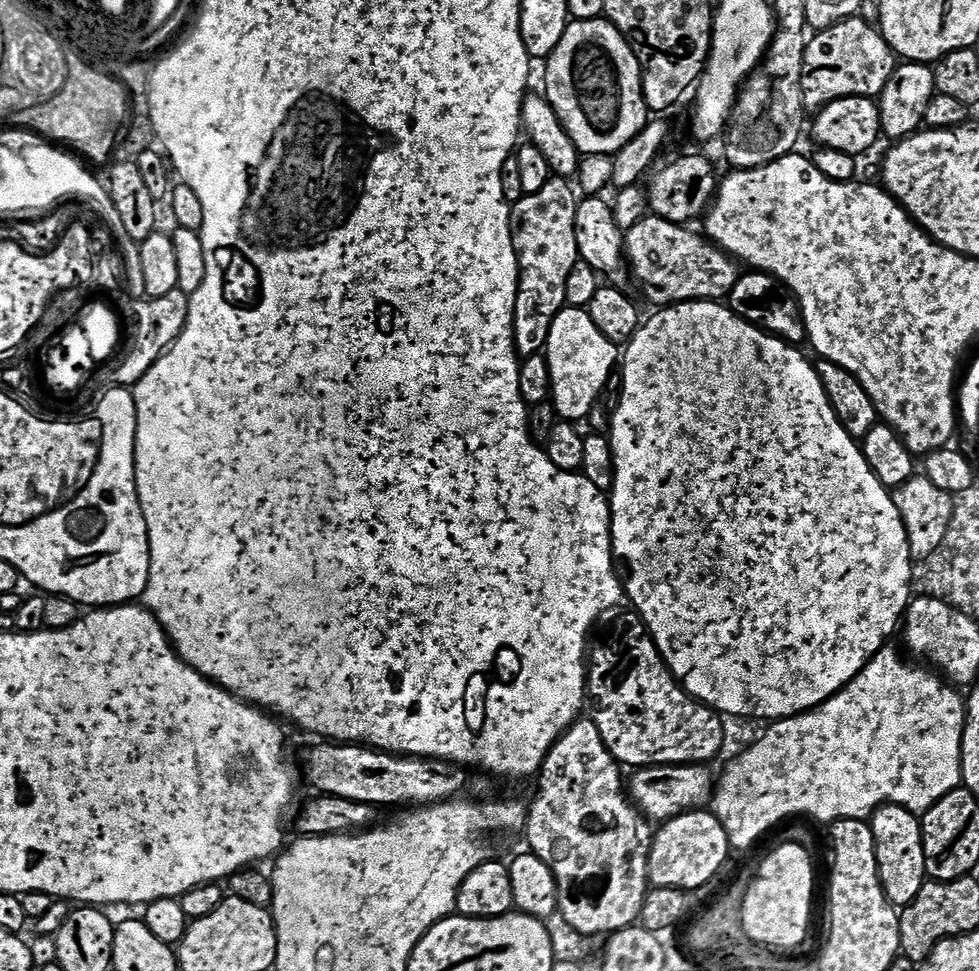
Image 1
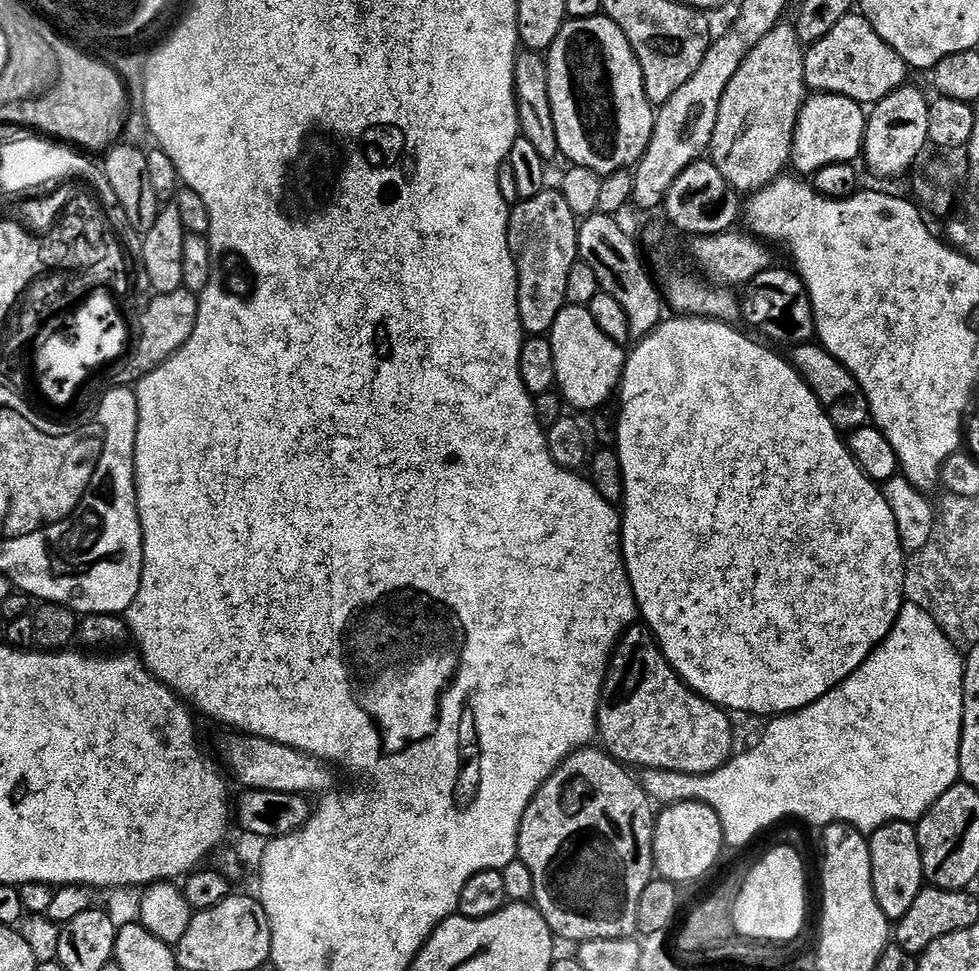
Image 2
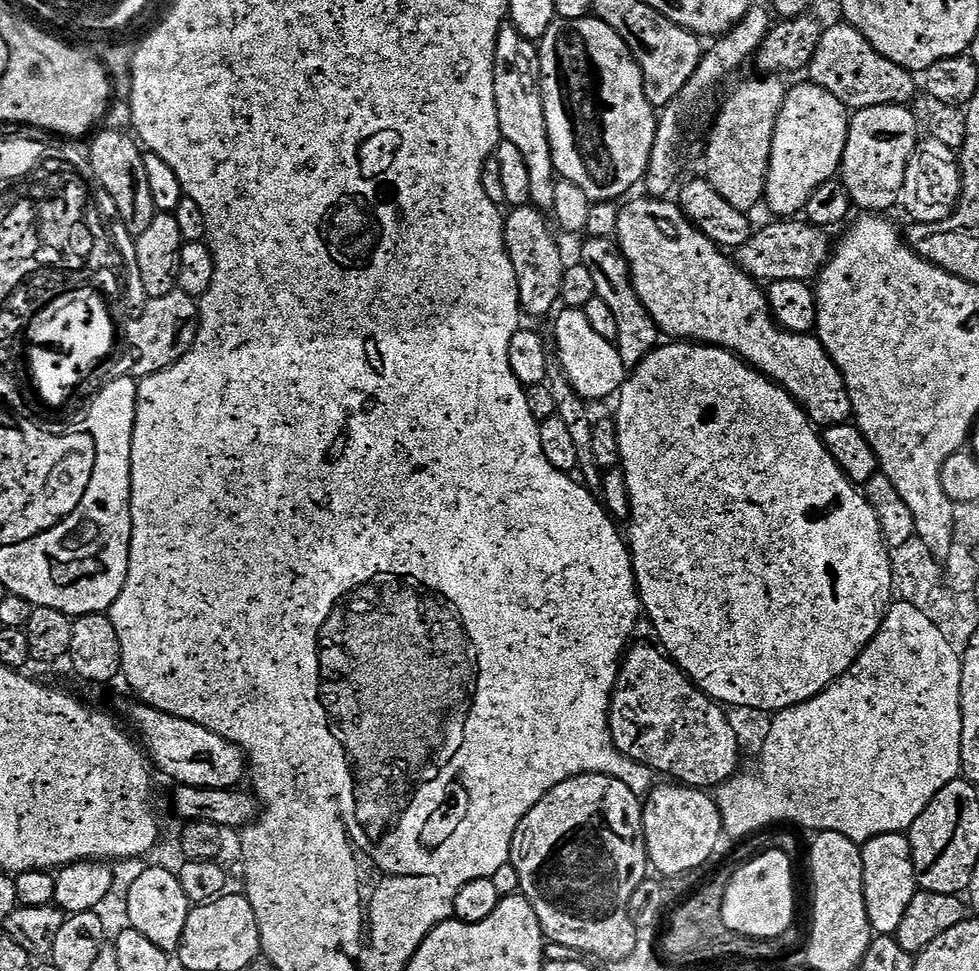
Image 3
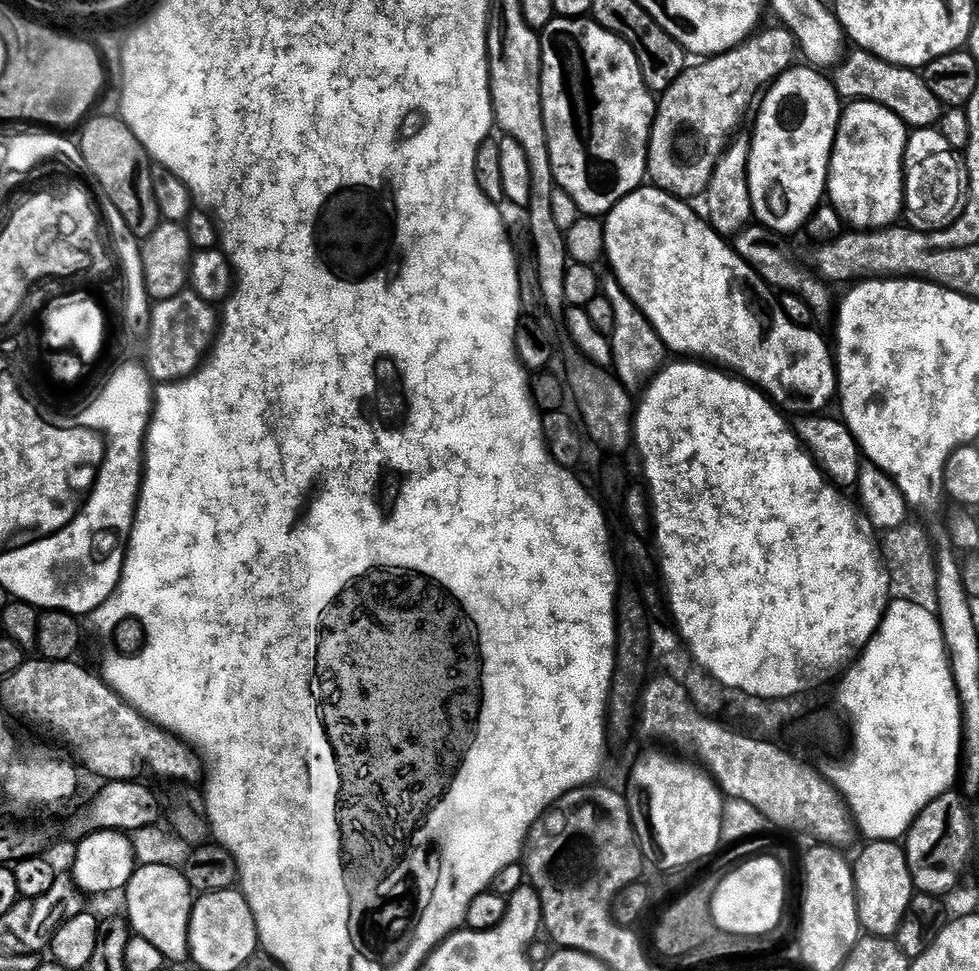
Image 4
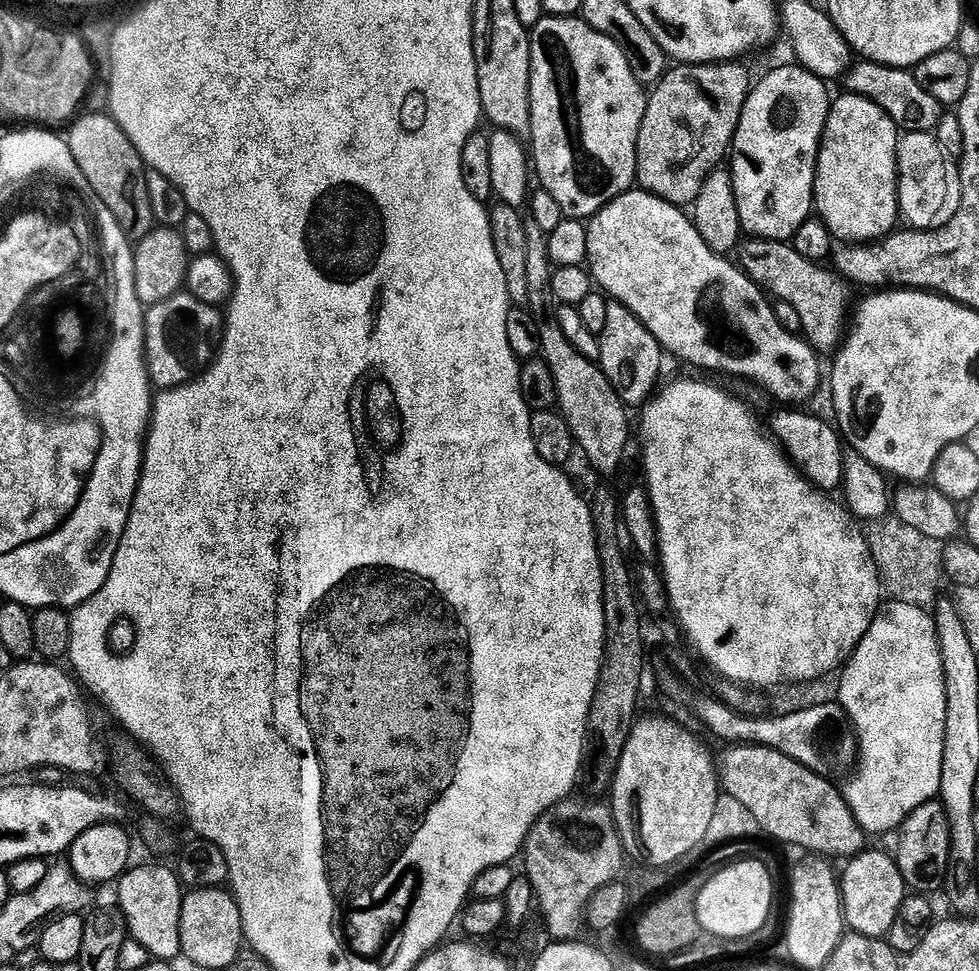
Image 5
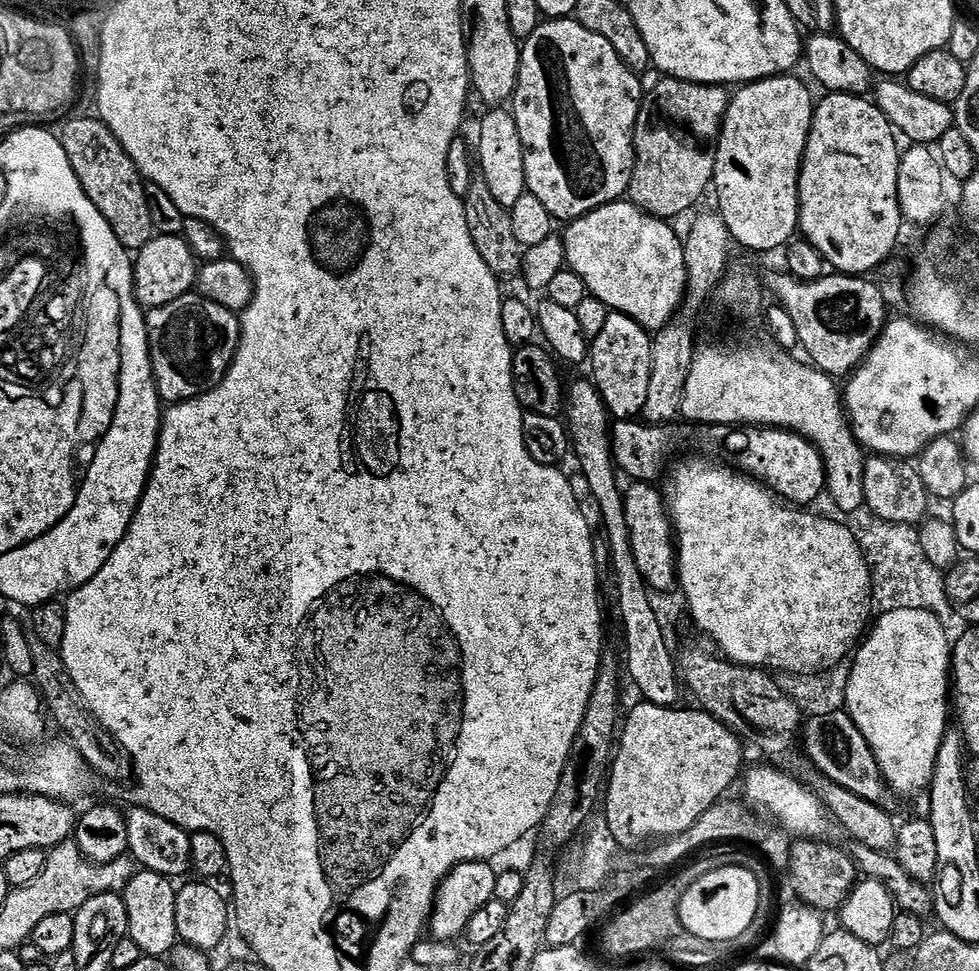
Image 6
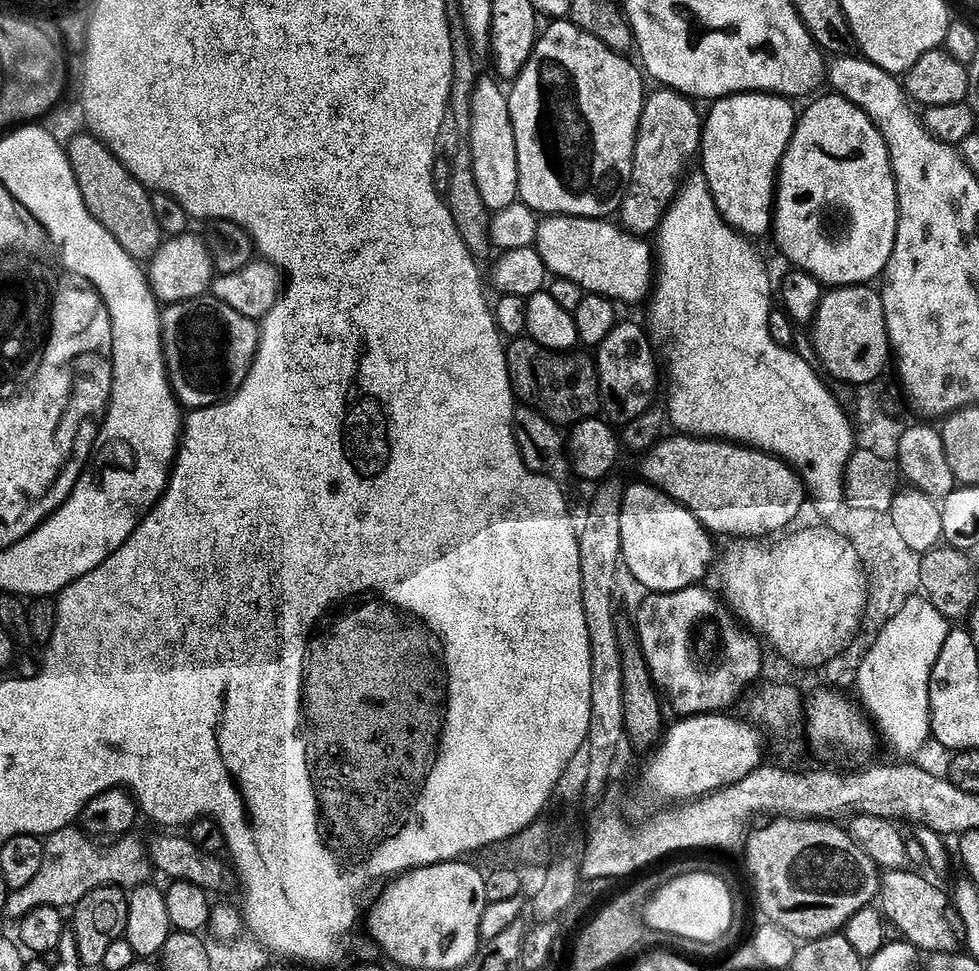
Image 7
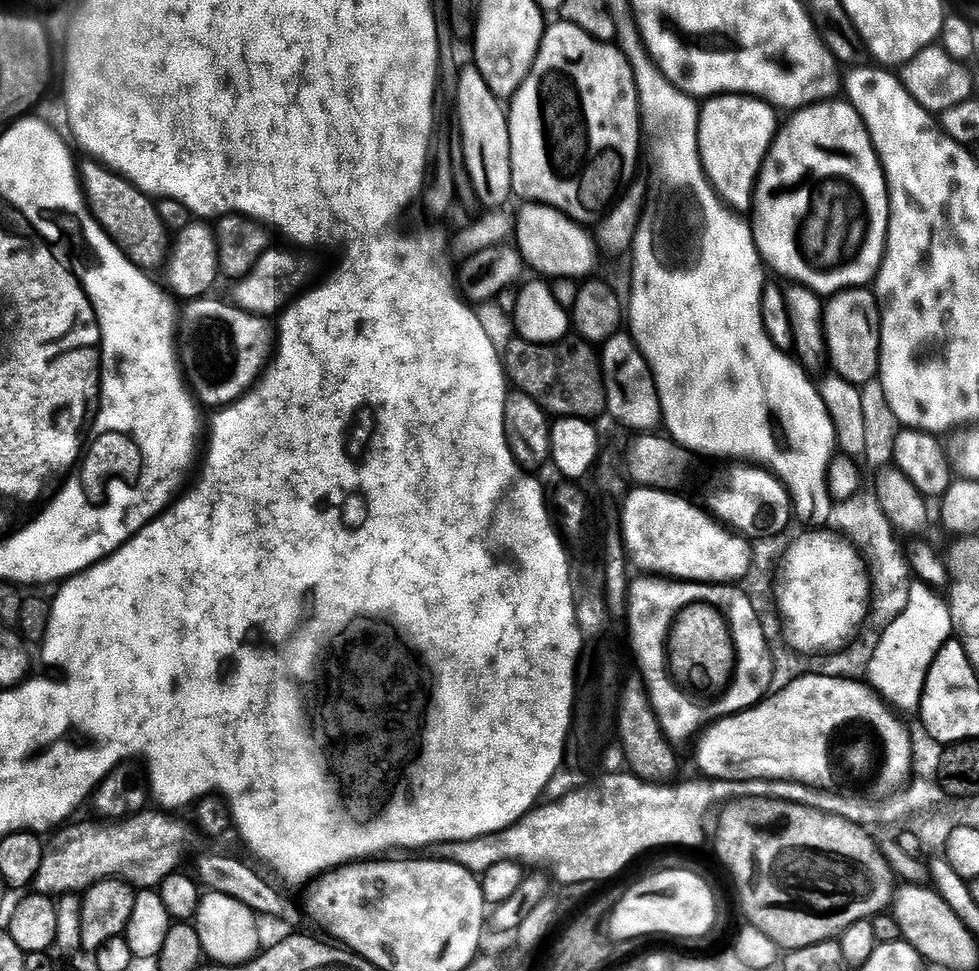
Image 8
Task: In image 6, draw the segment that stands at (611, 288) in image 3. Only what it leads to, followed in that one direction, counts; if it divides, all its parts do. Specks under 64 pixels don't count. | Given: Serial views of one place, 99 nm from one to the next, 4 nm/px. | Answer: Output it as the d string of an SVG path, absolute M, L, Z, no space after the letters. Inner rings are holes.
M609 311L606 327L590 344L591 379L600 391L609 413L616 420L639 417L646 406L646 393L650 391L652 373L653 337L634 318L621 312Z

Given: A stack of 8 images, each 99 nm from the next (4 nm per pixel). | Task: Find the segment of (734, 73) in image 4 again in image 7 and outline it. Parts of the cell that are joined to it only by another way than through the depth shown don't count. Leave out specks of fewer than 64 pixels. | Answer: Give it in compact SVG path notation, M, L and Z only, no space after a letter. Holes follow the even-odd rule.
M656 91L660 92L653 96L651 93L644 102L636 135L636 153L632 159L632 178L626 185L618 213L619 223L641 238L651 237L651 232L663 222L680 188L682 192L688 163L699 153L702 139L702 116L696 113L697 105L680 92Z

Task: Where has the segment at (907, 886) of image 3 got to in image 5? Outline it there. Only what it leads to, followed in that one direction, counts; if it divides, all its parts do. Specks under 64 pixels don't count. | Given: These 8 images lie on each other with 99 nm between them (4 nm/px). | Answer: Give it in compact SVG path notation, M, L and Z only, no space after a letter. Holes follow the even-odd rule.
M865 850L851 857L839 877L840 900L844 903L844 922L851 931L863 936L887 937L906 895L906 885L895 855Z

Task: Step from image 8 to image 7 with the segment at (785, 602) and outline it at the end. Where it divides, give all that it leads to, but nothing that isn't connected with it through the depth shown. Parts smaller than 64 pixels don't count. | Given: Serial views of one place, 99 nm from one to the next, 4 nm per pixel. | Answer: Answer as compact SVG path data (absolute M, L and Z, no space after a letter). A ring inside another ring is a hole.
M824 527L828 528L804 528L801 532L793 531L791 534L788 534L793 534L793 536L785 535L783 538L780 538L785 538L785 540L777 539L775 542L772 542L777 542L777 544L761 542L756 538L736 538L731 541L732 545L730 545L725 552L723 549L722 555L718 560L718 568L720 564L720 584L724 587L722 596L730 605L731 611L735 613L757 637L763 638L766 644L766 639L768 639L767 647L776 651L780 655L781 660L784 660L788 666L796 670L797 668L813 668L813 670L819 670L834 658L838 658L847 648L853 647L853 645L856 644L856 635L860 633L860 629L864 623L864 611L868 608L868 576L864 572L862 562L858 558L858 550L854 550L854 546L850 543L848 537L843 536L841 532L837 532L835 527ZM814 540L822 540L822 542L818 544L820 548L814 548ZM816 550L818 550L818 554L814 554ZM814 558L818 558L818 560L814 560ZM798 560L800 560L800 564L804 564L804 560L810 560L810 562L814 560L816 566L818 566L818 570L814 570L814 572L818 572L818 574L812 572L810 578L808 578L808 574L798 574ZM804 578L806 578L806 580L804 580ZM800 592L806 592L806 594L800 594ZM810 592L812 592L812 594L810 594Z

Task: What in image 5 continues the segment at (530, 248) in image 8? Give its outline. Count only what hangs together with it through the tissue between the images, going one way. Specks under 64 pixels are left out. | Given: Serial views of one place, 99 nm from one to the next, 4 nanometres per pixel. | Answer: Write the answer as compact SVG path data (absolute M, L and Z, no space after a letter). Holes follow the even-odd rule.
M629 190L618 198L614 198L601 212L591 217L587 221L587 226L588 259L586 268L591 273L595 287L615 303L629 308L644 323L646 330L650 330L650 334L659 342L665 353L671 354L673 352L678 359L685 360L686 363L693 364L696 368L705 368L708 372L725 372L728 376L745 376L746 379L761 384L774 399L781 400L784 403L781 405L784 406L807 405L804 403L819 390L821 357L816 349L800 336L782 330L782 322L778 322L773 301L766 295L765 289L761 285L755 284L743 267L736 265L735 268L728 256L719 256L717 252L706 246L706 242L702 242L702 234L698 234L698 230L692 222L691 215L683 207L666 202L643 190Z

